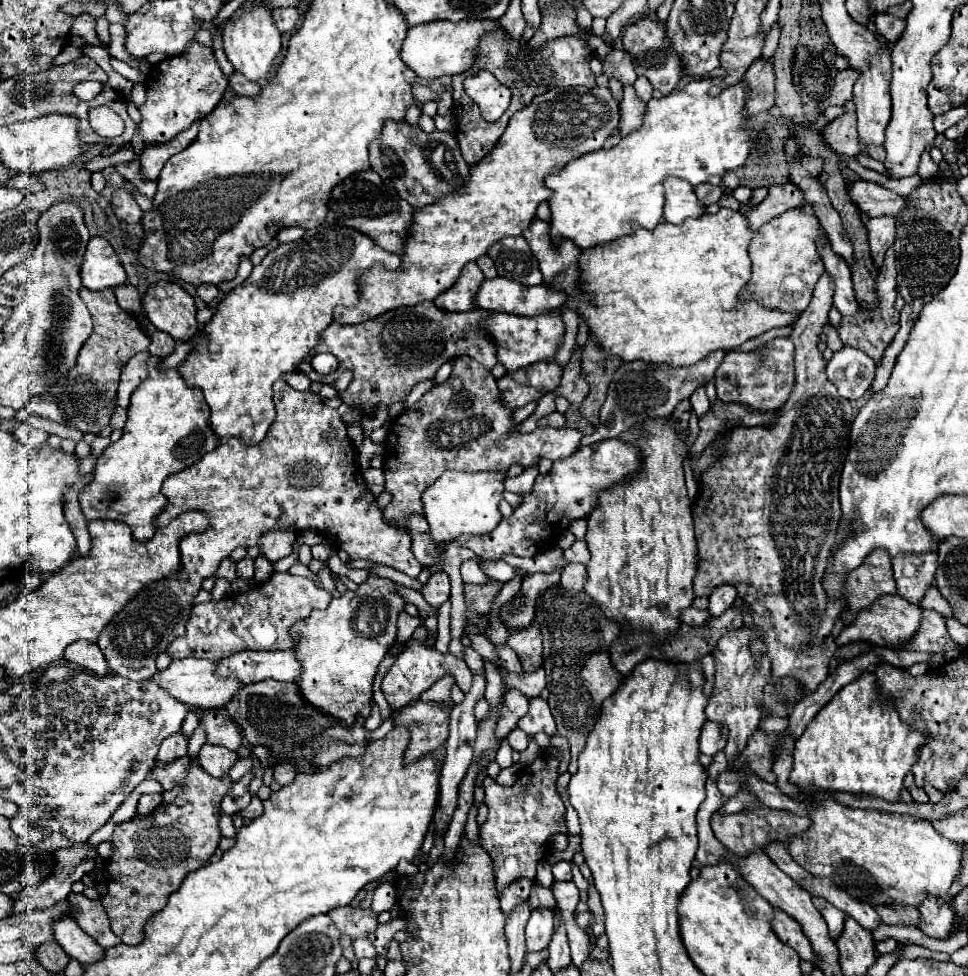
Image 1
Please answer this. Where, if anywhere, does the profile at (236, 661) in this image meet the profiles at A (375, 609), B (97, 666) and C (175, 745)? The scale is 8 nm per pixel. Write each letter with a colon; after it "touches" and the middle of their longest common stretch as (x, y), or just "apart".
A: touches (298, 662)
B: apart
C: apart

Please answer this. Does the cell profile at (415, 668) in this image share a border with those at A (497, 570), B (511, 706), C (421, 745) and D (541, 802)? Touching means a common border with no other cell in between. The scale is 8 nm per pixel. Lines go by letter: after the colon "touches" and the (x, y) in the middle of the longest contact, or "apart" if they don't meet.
A: apart
B: apart
C: touches (406, 705)
D: apart

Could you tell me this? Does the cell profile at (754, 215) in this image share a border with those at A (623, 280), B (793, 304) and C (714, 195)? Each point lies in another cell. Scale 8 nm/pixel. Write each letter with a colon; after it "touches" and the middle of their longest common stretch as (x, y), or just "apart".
A: touches (746, 223)
B: touches (779, 214)
C: apart

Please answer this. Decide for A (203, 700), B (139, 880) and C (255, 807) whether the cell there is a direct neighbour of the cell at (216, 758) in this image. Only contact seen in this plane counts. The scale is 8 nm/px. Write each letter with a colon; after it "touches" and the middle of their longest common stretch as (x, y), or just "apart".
A: apart
B: touches (204, 769)
C: apart

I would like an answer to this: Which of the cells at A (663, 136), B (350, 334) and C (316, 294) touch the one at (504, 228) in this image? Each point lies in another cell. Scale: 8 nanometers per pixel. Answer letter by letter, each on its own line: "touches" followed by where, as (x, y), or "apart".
A: touches (562, 168)
B: touches (380, 314)
C: touches (357, 284)

